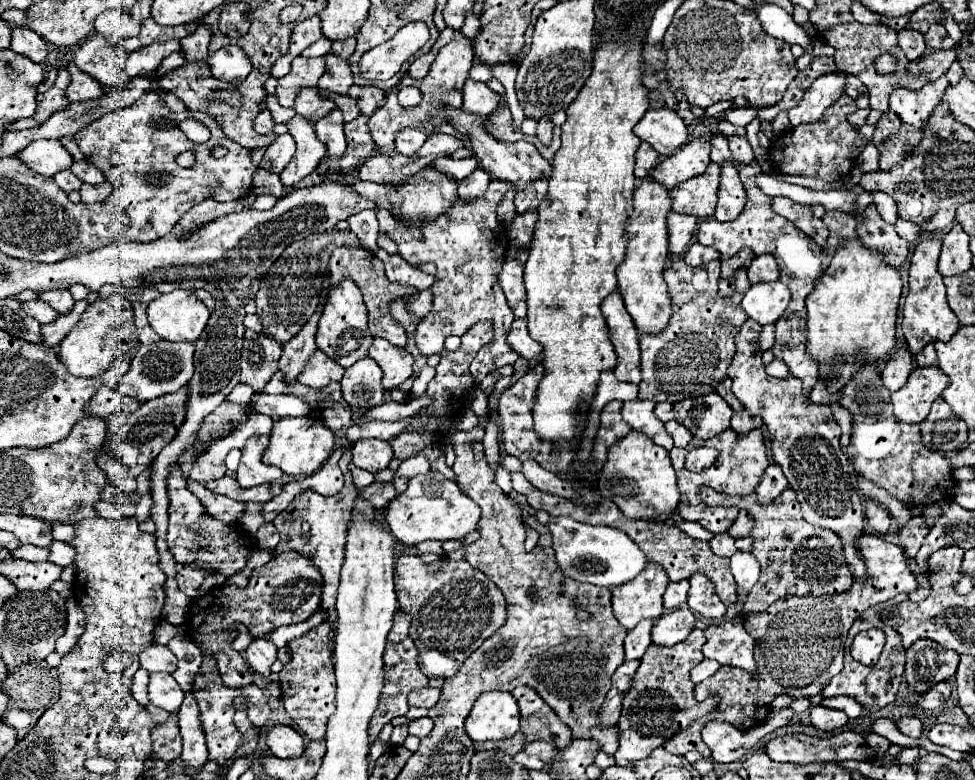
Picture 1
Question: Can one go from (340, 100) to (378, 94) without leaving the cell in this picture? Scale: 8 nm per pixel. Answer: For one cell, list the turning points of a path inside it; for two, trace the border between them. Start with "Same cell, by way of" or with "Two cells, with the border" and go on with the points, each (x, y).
Two cells, with the border (348, 94), (357, 103), (357, 106), (360, 110), (360, 116)

